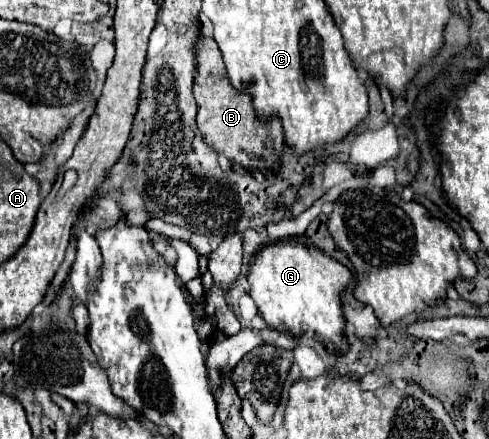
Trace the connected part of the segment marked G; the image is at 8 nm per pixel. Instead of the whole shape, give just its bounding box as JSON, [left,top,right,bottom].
[247,239,353,355]

